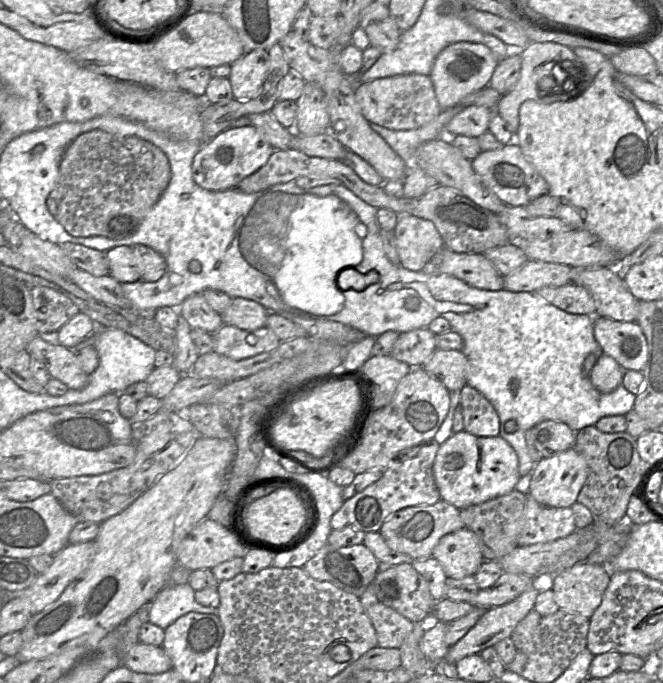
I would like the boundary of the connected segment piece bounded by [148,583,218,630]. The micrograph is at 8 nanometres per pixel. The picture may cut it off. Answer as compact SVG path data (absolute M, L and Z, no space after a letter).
M188 584L165 586L149 605L149 622L165 630L181 616L189 612L215 614L217 608L199 604L195 590Z

